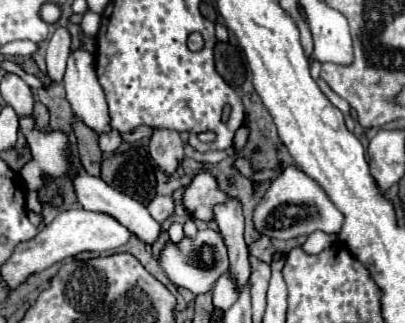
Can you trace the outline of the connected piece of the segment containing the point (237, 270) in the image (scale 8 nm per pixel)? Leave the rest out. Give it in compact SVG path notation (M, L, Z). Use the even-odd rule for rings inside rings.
M230 199L226 205L216 205L214 223L218 225L218 231L226 241L228 249L230 269L226 275L234 277L234 285L238 285L238 291L242 291L244 285L248 283L250 267L248 267L248 249L244 241L244 217L238 199Z

